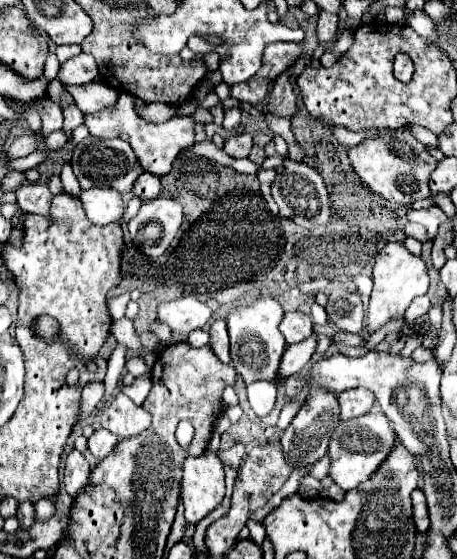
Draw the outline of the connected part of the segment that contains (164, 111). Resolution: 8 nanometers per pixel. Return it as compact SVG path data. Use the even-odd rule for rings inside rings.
M145 104L143 108L137 108L137 114L149 122L165 122L177 114L177 106L169 104Z

